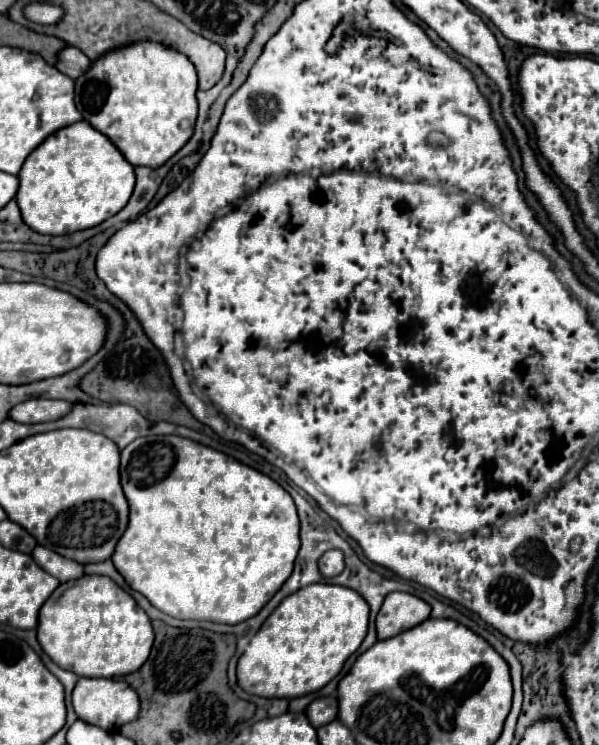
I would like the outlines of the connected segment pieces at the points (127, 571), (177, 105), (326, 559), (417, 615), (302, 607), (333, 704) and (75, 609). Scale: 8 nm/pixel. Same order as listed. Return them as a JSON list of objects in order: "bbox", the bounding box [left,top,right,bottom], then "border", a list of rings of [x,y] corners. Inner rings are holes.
[{"bbox":[112,436,300,624],"border":[[[144,436],[136,438],[132,444],[128,444],[120,452],[120,478],[122,478],[122,488],[130,504],[130,522],[122,538],[118,540],[118,546],[112,554],[112,562],[116,570],[124,576],[126,584],[140,592],[142,596],[148,598],[148,602],[158,608],[160,612],[174,616],[174,618],[188,618],[188,620],[210,620],[210,622],[220,622],[220,624],[238,624],[242,620],[248,620],[260,612],[260,608],[280,590],[280,586],[286,582],[290,576],[290,570],[294,568],[296,554],[300,550],[300,522],[296,514],[296,506],[292,496],[276,484],[272,478],[260,474],[258,470],[218,452],[208,446],[202,446],[194,440],[182,438],[182,436]]]},{"bbox":[76,42,198,168],"border":[[[138,42],[136,46],[126,46],[120,50],[112,50],[98,58],[90,70],[76,80],[76,108],[98,132],[106,134],[114,146],[122,152],[122,156],[132,166],[150,166],[158,168],[166,160],[170,160],[192,136],[194,122],[198,116],[198,76],[194,64],[180,54],[178,50],[166,48],[158,42]],[[182,120],[190,120],[192,128],[180,128]]]},{"bbox":[318,550,344,578],"border":[[[328,550],[322,554],[322,558],[318,560],[320,566],[320,574],[324,578],[332,578],[338,576],[344,570],[344,554],[342,550]]]},{"bbox":[376,592,430,640],"border":[[[390,592],[376,616],[378,640],[386,640],[404,630],[410,630],[412,626],[424,622],[428,616],[430,606],[424,600],[408,592]]]},{"bbox":[238,584,368,698],"border":[[[310,584],[290,594],[268,616],[238,660],[238,684],[264,698],[298,698],[324,688],[368,632],[368,604],[346,586]]]},{"bbox":[306,696,338,728],"border":[[[336,696],[316,698],[316,700],[306,708],[306,716],[310,718],[310,724],[316,726],[316,728],[330,724],[330,722],[336,720],[336,716],[338,716],[338,698],[336,698]]]},{"bbox":[38,576,154,676],"border":[[[88,576],[60,584],[44,602],[38,618],[38,642],[62,668],[76,676],[126,676],[150,656],[154,632],[146,612],[108,576]]]}]

